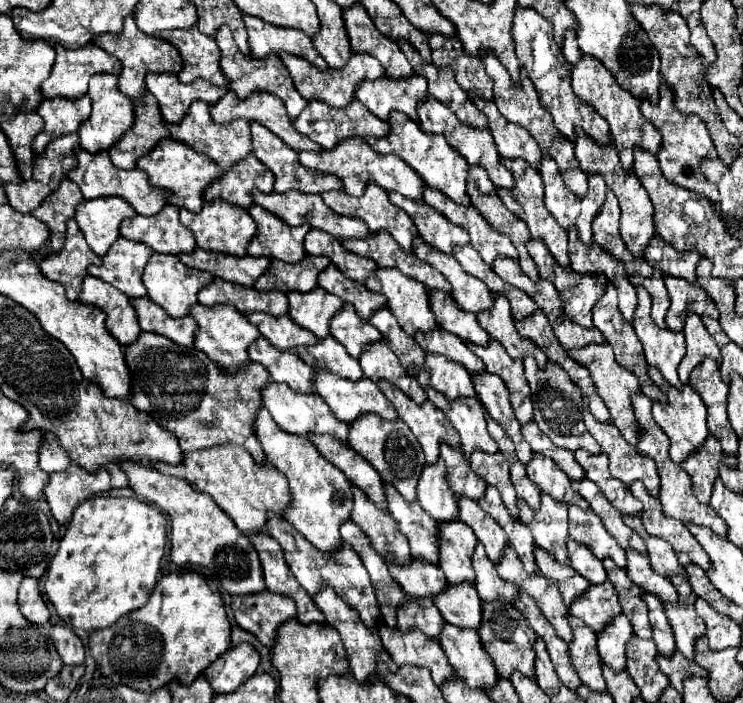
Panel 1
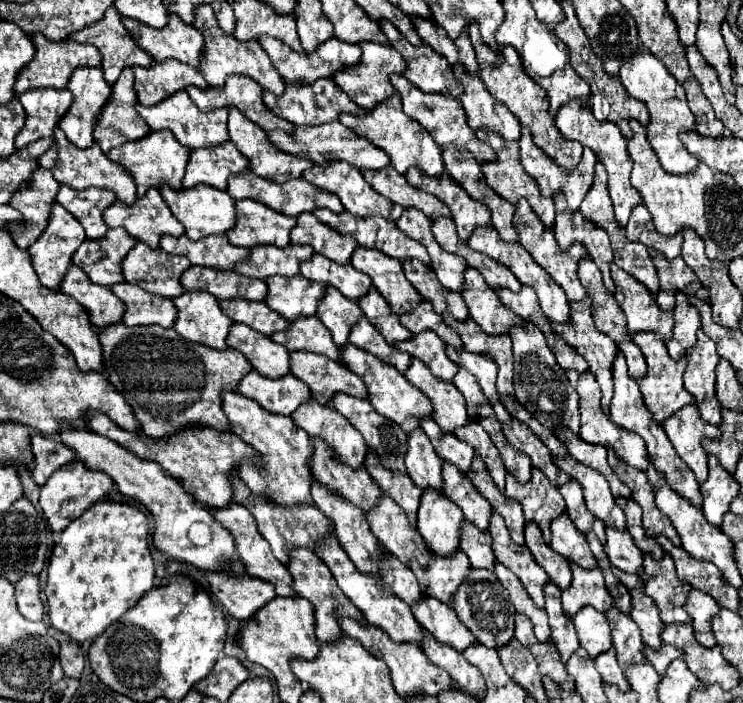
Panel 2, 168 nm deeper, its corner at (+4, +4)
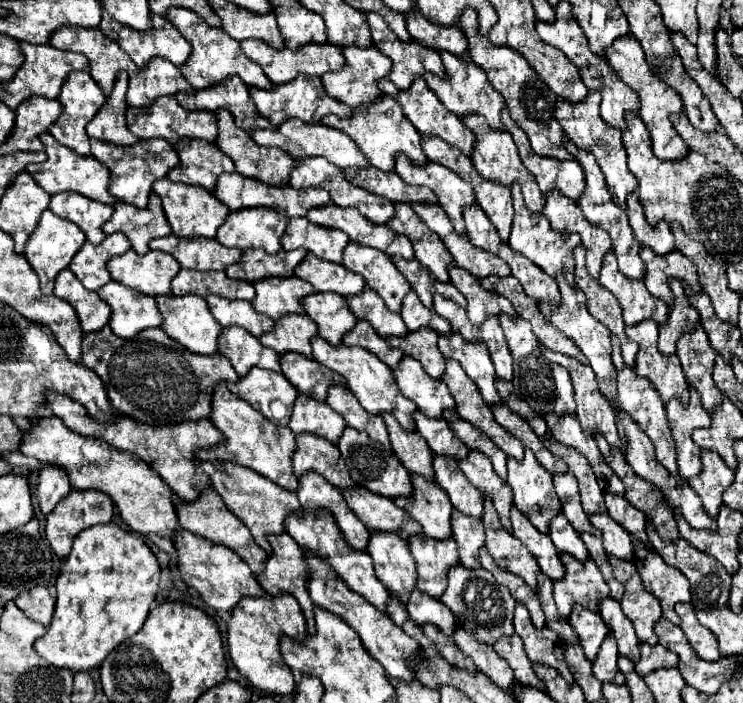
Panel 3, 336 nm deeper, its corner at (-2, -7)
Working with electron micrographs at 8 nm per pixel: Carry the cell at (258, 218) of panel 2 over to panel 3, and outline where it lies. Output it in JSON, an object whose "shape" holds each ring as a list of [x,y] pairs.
{"shape":[[[244,208],[226,216],[226,224],[218,228],[216,240],[228,248],[262,248],[274,254],[282,250],[280,238],[286,224],[288,218],[272,208]]]}

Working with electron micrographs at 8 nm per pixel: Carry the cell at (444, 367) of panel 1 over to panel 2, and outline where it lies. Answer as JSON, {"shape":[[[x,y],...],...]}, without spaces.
{"shape":[[[432,331],[420,333],[414,339],[402,341],[398,345],[394,345],[394,347],[400,349],[400,351],[410,353],[410,357],[414,357],[414,359],[420,359],[432,371],[432,375],[442,379],[442,381],[450,383],[458,373],[458,367],[446,355],[446,345]]]}

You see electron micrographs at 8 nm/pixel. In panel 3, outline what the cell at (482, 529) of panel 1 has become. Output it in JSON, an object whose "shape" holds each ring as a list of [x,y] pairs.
{"shape":[[[434,456],[434,478],[450,496],[454,508],[468,516],[482,516],[482,492],[478,492],[450,456]]]}

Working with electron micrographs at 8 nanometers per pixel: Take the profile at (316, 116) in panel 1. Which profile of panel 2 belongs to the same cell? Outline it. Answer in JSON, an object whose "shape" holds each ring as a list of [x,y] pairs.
{"shape":[[[320,79],[320,81],[314,81],[312,85],[286,85],[286,91],[282,97],[276,97],[264,91],[264,103],[272,113],[294,123],[296,127],[302,127],[302,125],[316,127],[328,121],[338,121],[340,113],[350,113],[350,115],[368,113],[366,109],[360,109],[352,99],[348,99],[348,95],[342,93],[342,89],[332,79]]]}

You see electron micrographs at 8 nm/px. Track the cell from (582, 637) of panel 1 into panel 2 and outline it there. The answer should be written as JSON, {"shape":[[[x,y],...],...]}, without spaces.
{"shape":[[[548,581],[548,585],[544,587],[544,595],[546,595],[546,613],[550,619],[550,627],[552,627],[552,639],[554,645],[560,653],[562,663],[568,661],[568,657],[580,647],[578,637],[576,637],[576,629],[572,625],[572,619],[564,613],[562,605],[560,605],[560,589]]]}

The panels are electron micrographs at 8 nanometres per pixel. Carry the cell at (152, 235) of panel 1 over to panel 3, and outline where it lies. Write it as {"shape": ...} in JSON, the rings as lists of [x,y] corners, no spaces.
{"shape":[[[150,192],[150,200],[144,210],[118,202],[114,206],[112,218],[102,226],[102,230],[104,234],[112,234],[112,232],[126,234],[126,238],[132,244],[132,250],[138,254],[146,254],[150,250],[148,248],[150,240],[170,234],[170,224],[166,222],[158,196]]]}

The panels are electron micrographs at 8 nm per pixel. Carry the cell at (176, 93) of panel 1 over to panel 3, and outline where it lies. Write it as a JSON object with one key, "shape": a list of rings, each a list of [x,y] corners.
{"shape":[[[150,60],[146,68],[128,74],[128,106],[152,104],[158,96],[174,96],[176,92],[194,94],[196,90],[184,80],[178,68],[170,60]]]}

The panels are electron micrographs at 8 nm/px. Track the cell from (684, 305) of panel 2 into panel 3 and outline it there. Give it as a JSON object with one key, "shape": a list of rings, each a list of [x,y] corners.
{"shape":[[[670,278],[670,290],[674,292],[674,304],[670,306],[670,316],[666,324],[660,326],[660,340],[658,340],[658,350],[662,354],[674,354],[680,334],[684,334],[686,330],[694,330],[694,326],[700,322],[698,312],[690,304],[680,280]]]}

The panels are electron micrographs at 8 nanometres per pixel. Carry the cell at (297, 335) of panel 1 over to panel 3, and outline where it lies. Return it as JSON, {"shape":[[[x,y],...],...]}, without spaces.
{"shape":[[[206,296],[204,300],[212,316],[224,328],[236,324],[236,326],[246,328],[252,336],[260,336],[274,328],[274,320],[258,314],[246,300],[226,300],[222,296]]]}

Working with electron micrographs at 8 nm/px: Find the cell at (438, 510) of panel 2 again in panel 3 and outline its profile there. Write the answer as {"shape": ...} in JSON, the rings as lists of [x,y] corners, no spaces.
{"shape":[[[412,476],[414,480],[414,496],[410,500],[394,500],[398,508],[404,508],[410,512],[410,516],[422,526],[424,536],[444,540],[452,536],[452,524],[450,524],[450,514],[452,514],[452,504],[438,488],[438,484],[430,484],[430,480],[422,480],[422,476]]]}

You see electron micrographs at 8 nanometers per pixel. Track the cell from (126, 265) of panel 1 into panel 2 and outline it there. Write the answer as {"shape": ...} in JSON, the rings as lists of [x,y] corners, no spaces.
{"shape":[[[122,227],[108,229],[106,237],[98,241],[86,239],[72,257],[72,263],[86,271],[92,283],[112,287],[124,283],[120,261],[124,261],[124,257],[132,247],[136,247],[136,243],[138,241]]]}

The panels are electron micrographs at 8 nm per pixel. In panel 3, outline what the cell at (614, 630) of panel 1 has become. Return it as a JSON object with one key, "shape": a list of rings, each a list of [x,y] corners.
{"shape":[[[576,604],[574,612],[568,616],[568,620],[580,638],[580,644],[584,648],[586,658],[592,662],[600,650],[602,640],[608,634],[608,628],[606,628],[602,616],[598,616],[598,612],[592,612],[592,610]]]}

